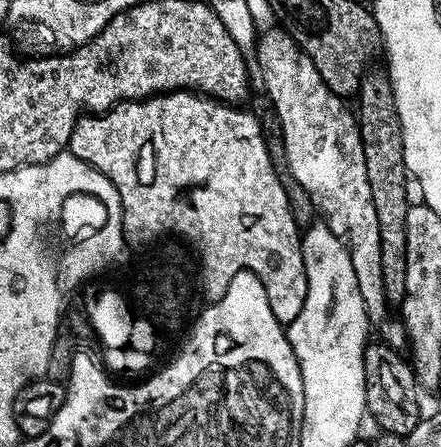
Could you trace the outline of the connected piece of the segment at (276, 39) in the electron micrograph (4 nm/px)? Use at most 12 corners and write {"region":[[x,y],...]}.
{"region":[[283,29],[259,71],[287,171],[353,261],[378,338],[407,347],[381,278],[356,116]]}

